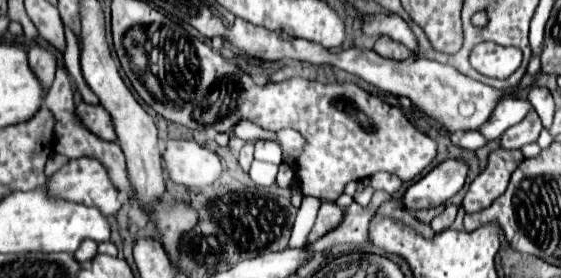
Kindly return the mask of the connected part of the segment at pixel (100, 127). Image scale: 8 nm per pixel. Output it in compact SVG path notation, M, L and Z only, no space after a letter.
M81 102L75 108L75 116L79 118L79 122L83 122L83 126L91 134L97 134L103 140L115 140L115 130L113 130L111 118L103 110L103 106L91 106L91 104Z

